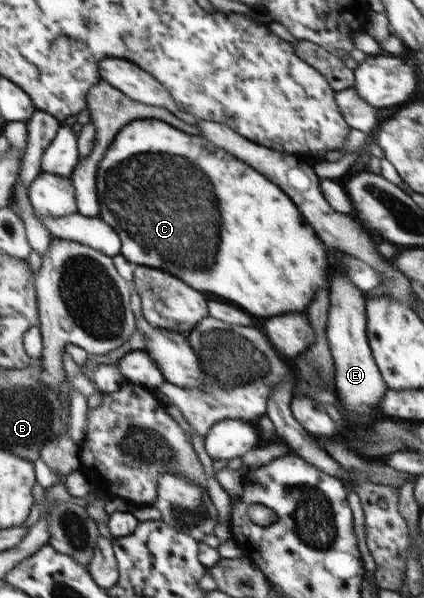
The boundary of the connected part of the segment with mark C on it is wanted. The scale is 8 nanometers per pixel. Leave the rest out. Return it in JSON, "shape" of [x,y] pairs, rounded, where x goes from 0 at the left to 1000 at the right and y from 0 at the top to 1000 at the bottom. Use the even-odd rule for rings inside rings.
{"shape":[[[373,199],[311,202],[307,209],[295,209],[283,216],[278,226],[269,229],[269,236],[255,244],[255,253],[245,256],[245,263],[231,274],[231,286],[226,288],[226,311],[236,338],[233,363],[264,383],[274,385],[278,396],[285,400],[285,418],[281,421],[318,443],[342,443],[387,452],[392,457],[410,457],[425,467],[439,460],[439,477],[446,477],[453,483],[472,488],[486,487],[491,493],[514,493],[514,497],[524,497],[521,503],[554,510],[575,522],[585,520],[585,523],[594,523],[594,527],[717,523],[743,498],[748,487],[776,483],[776,441],[769,410],[745,396],[741,380],[731,373],[722,373],[722,366],[698,349],[698,343],[689,339],[689,333],[675,323],[656,319],[656,313],[642,303],[632,303],[623,293],[613,293],[608,286],[599,286],[594,279],[585,279],[580,273],[571,273],[566,266],[547,263],[542,256],[505,246],[481,229],[443,226],[443,222],[434,222],[425,216],[410,216],[406,209],[396,209],[387,202],[373,202]]]}

